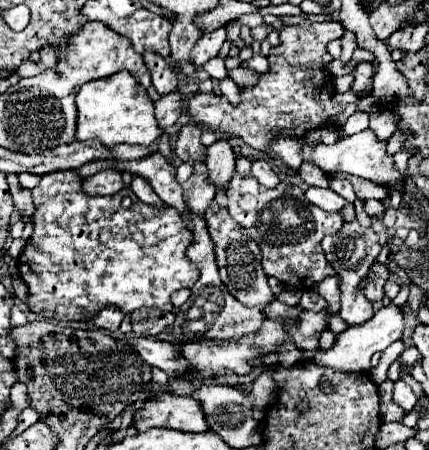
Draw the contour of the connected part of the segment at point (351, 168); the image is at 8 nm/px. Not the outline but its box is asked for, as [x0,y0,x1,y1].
[297,129,399,187]

